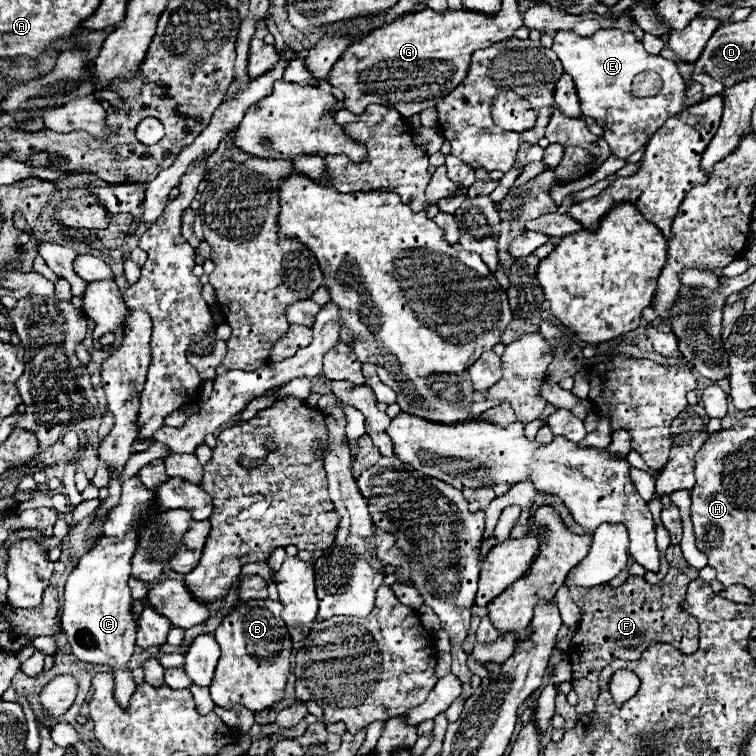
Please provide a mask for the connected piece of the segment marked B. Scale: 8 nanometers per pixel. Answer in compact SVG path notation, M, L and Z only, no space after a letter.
M254 600L224 616L220 626L214 630L214 638L222 648L210 686L210 696L216 706L232 708L234 704L242 704L252 712L262 712L284 700L284 688L290 674L292 640L280 612L282 604L276 600Z

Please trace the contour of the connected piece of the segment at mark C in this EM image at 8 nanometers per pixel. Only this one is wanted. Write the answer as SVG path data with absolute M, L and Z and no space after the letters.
M136 532L112 540L102 534L68 576L62 604L62 630L68 636L72 654L90 664L108 664L114 668L114 698L122 708L128 708L130 696L136 692L136 682L128 668L136 646L136 618L130 612L132 596L128 588L136 540Z

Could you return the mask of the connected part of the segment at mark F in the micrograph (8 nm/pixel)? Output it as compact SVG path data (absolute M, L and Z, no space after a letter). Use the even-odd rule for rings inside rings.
M674 504L662 510L662 522L672 536L672 544L666 550L666 560L670 564L670 570L668 570L668 576L664 578L664 582L652 586L640 576L630 576L618 588L606 588L606 586L578 588L578 586L570 586L572 600L584 612L580 626L578 626L578 632L572 638L572 646L568 650L568 660L570 660L572 672L574 672L572 684L574 684L574 690L578 694L578 704L576 704L578 716L592 714L594 702L600 694L598 676L612 660L616 660L616 658L638 660L640 654L654 640L668 642L684 654L696 652L698 622L694 616L690 616L682 610L682 602L686 596L688 582L698 578L698 570L688 566L688 562L682 558L682 550L680 550L682 522L680 522L680 512ZM684 570L686 570L686 586L680 586L680 584L676 584L676 580L680 580L680 576L684 576Z

